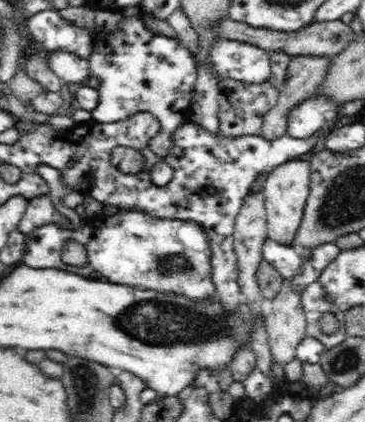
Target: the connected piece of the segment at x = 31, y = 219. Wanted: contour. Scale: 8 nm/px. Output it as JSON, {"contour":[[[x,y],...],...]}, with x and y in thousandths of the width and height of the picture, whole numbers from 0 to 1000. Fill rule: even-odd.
{"contour":[[[129,464],[104,467],[77,476],[77,493],[47,545],[55,545],[63,555],[74,555],[85,552],[93,543],[151,526],[186,528],[175,526],[164,495],[153,495],[145,479]]]}

